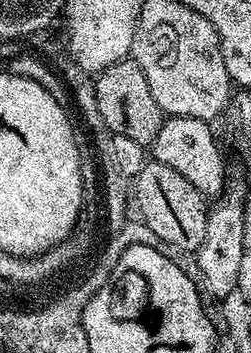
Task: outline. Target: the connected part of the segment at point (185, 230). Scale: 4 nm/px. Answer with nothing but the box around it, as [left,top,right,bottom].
[132,161,208,252]

